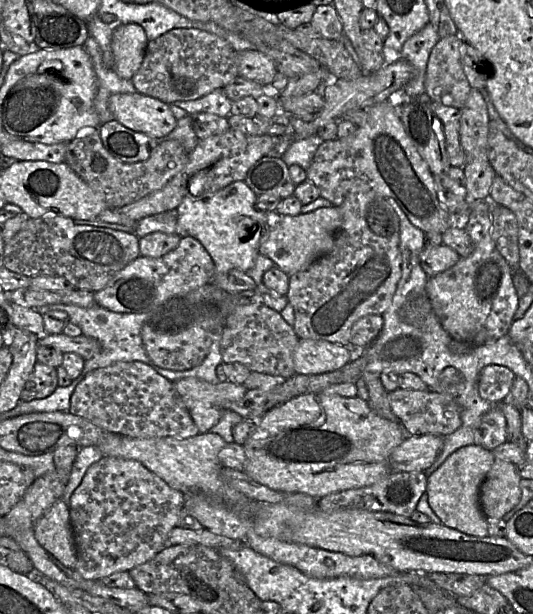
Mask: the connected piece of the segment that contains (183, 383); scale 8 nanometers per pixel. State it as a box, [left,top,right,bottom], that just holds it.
[172,377,247,433]

